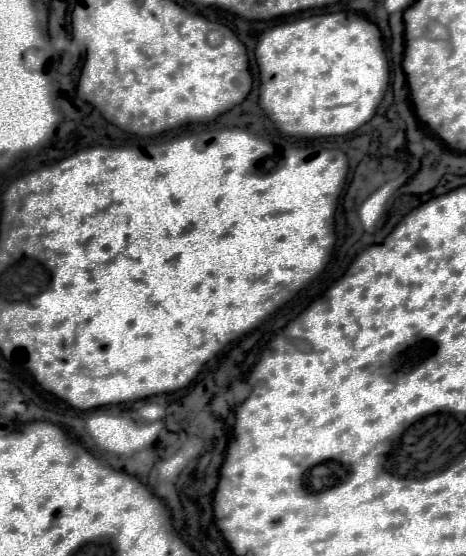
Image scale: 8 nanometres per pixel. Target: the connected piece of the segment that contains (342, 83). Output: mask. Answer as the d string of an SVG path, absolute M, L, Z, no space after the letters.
M357 12L315 14L279 24L261 34L255 56L261 74L261 108L269 114L277 130L297 138L343 136L355 132L375 116L389 86L389 62L383 50L381 30L375 22Z

